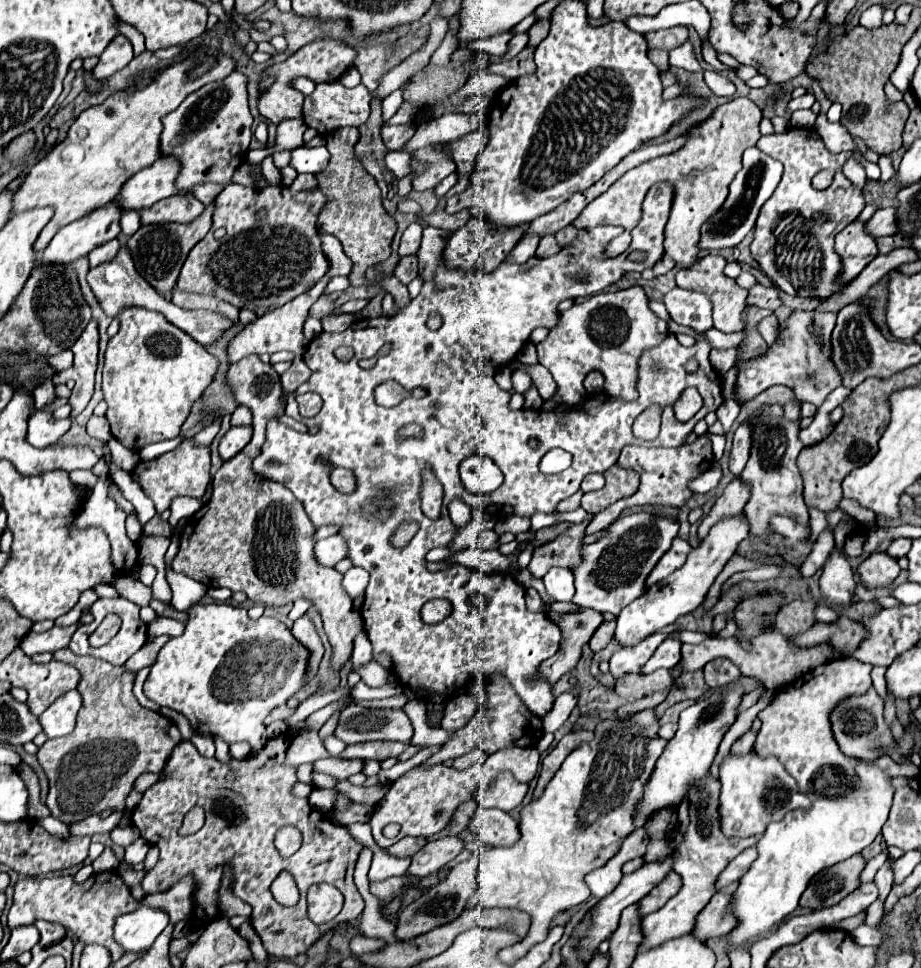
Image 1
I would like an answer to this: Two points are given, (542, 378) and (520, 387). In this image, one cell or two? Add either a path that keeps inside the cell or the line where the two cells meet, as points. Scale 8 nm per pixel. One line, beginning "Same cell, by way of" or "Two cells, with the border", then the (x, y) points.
Two cells, with the border (517, 369), (519, 371), (524, 371), (525, 373), (528, 373), (530, 375), (530, 378), (532, 379), (533, 384)

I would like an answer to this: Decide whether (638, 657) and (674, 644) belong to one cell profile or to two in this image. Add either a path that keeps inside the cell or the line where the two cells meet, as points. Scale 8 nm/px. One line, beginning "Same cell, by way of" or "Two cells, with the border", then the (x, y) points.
Two cells, with the border (641, 674), (646, 662), (654, 655), (658, 646), (664, 643), (668, 634)

